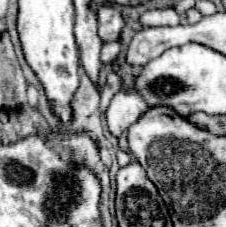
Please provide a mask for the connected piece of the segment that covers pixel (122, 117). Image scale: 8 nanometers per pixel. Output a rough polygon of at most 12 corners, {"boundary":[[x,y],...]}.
{"boundary":[[136,89],[118,91],[108,107],[110,131],[126,131],[146,101]]}

